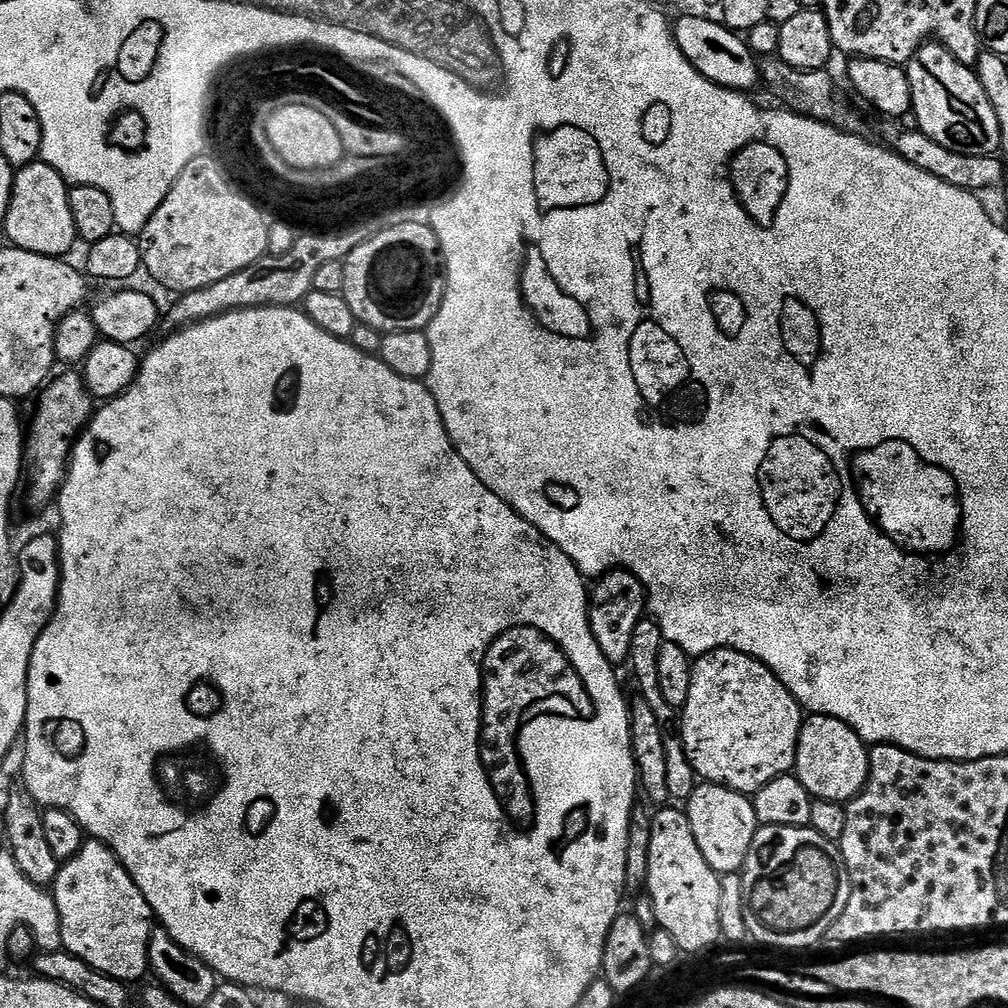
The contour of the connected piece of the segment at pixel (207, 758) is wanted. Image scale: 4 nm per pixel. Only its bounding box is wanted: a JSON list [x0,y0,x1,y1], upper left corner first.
[152,740,228,816]

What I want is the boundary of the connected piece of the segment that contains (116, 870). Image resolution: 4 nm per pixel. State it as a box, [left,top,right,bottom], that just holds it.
[50,839,154,982]

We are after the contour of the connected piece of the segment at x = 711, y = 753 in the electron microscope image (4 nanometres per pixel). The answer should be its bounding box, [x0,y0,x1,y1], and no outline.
[678,648,802,794]

